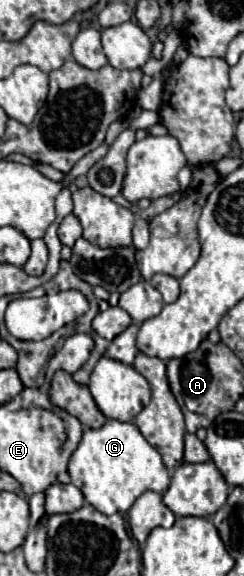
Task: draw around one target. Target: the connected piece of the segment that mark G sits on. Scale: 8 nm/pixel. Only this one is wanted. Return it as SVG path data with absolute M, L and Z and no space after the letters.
M108 420L98 430L84 430L78 448L70 456L68 474L72 484L84 494L84 500L106 516L128 512L140 494L148 490L162 494L170 484L168 470L158 450L148 444L134 424L118 420Z

